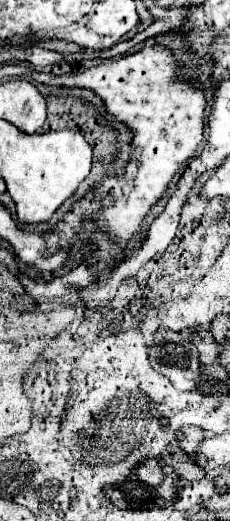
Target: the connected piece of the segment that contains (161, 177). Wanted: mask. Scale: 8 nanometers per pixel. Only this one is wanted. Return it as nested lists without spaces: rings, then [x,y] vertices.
[[[153,45],[143,47],[133,55],[101,63],[83,73],[67,75],[67,79],[95,81],[63,81],[63,77],[51,75],[47,75],[47,81],[43,81],[45,85],[53,87],[81,87],[95,91],[95,95],[103,101],[105,111],[111,113],[123,125],[127,125],[133,133],[133,151],[129,157],[129,165],[123,173],[123,193],[95,193],[101,195],[101,199],[81,199],[75,211],[75,215],[79,215],[79,225],[83,225],[83,221],[91,217],[97,219],[97,225],[107,225],[113,235],[113,241],[121,249],[135,233],[139,233],[139,225],[147,217],[149,209],[165,193],[177,169],[195,155],[203,139],[205,95],[191,83],[183,83],[177,77],[179,69],[181,67],[173,63],[171,49],[163,45]]]

